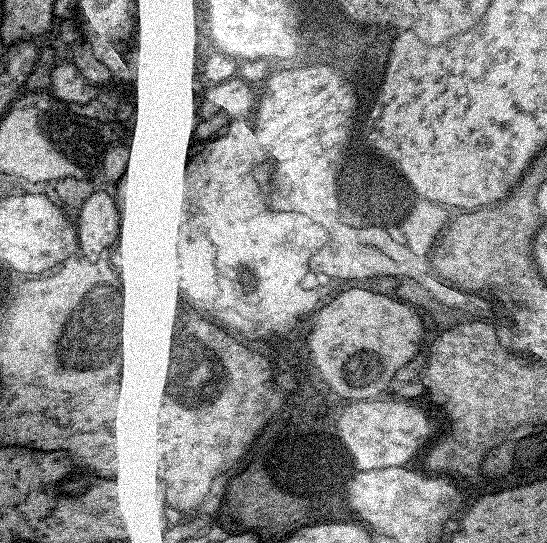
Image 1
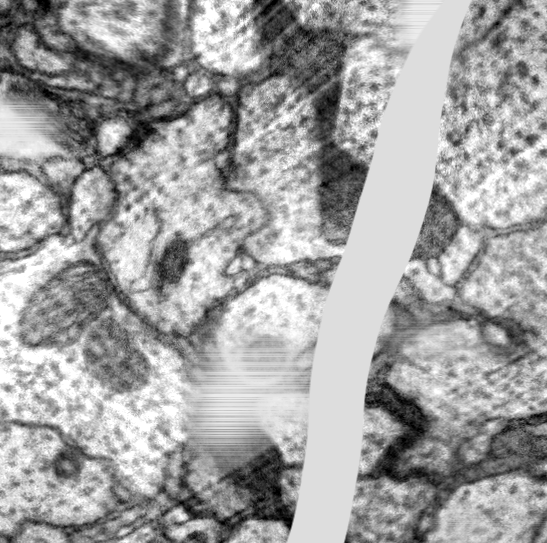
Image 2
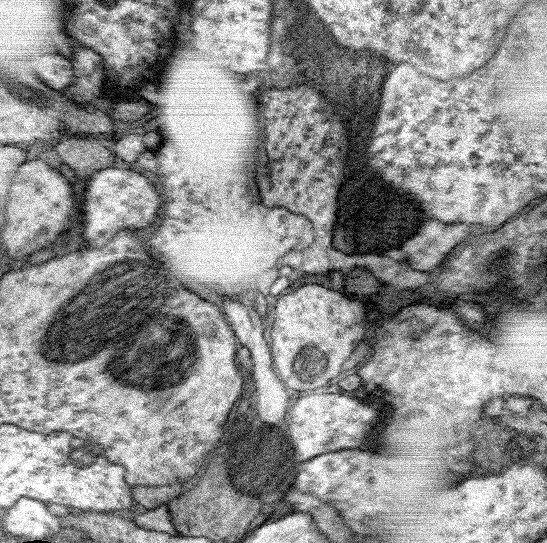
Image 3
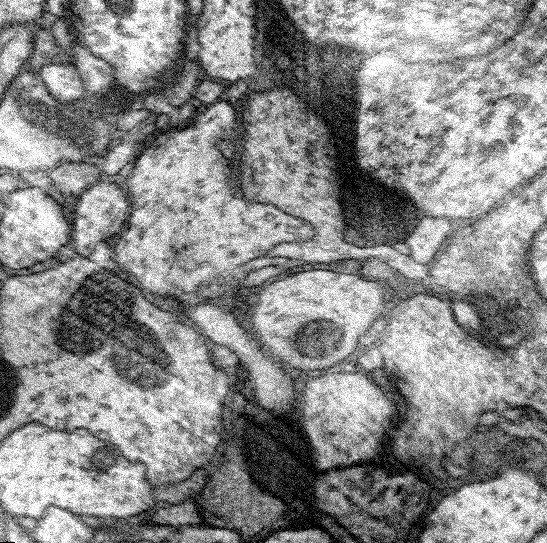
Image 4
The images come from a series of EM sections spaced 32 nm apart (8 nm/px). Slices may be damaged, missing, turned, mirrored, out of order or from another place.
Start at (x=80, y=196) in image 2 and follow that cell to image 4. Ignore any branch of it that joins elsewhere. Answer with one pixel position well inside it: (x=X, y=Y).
(x=101, y=213)

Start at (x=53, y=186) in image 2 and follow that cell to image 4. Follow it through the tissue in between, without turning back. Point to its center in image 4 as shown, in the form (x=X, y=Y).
(x=72, y=180)

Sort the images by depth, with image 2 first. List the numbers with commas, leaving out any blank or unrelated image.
2, 1, 4, 3

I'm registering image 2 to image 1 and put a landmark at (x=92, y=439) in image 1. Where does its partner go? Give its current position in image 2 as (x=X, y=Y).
(x=72, y=416)

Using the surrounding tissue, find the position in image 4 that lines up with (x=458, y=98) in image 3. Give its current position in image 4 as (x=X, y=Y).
(x=468, y=80)

